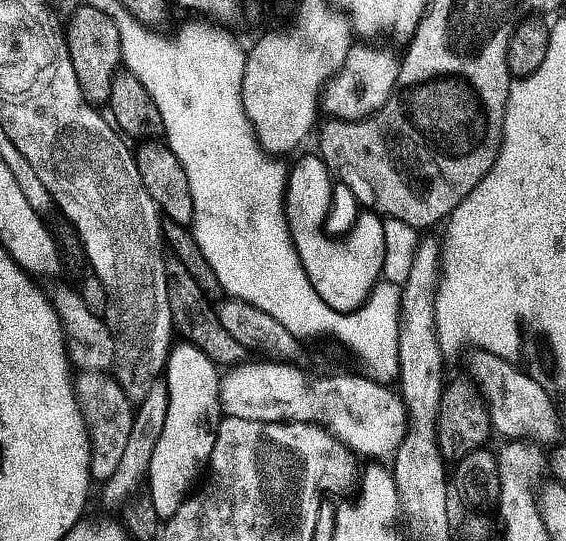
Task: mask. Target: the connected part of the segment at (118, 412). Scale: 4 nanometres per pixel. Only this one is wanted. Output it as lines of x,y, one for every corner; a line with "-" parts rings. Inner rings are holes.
79,373
76,378
76,389
78,402
82,405
83,414
86,415
86,425
90,428
93,473
102,474
101,476
114,474
120,460
124,460
124,448
128,448
128,438
132,436
136,407
124,392
122,383
109,373

